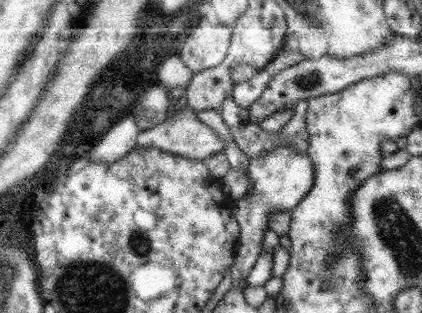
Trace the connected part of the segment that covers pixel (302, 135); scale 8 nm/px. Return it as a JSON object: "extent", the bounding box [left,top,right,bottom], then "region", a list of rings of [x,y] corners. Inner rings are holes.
{"extent":[232,99,308,158],"region":[[[300,99],[295,107],[284,107],[273,115],[269,115],[261,121],[260,124],[246,122],[244,125],[233,125],[232,135],[235,138],[235,144],[238,144],[240,150],[247,158],[259,158],[266,151],[291,144],[297,146],[302,153],[307,150],[308,132],[306,132],[305,117],[308,110],[307,99]]]}

